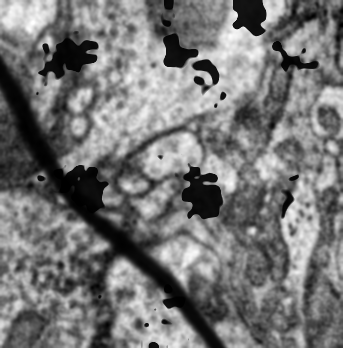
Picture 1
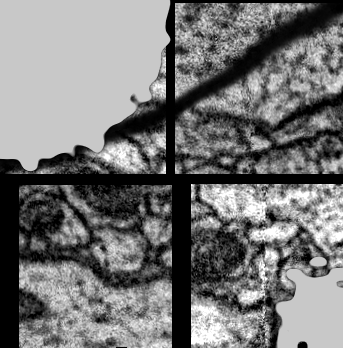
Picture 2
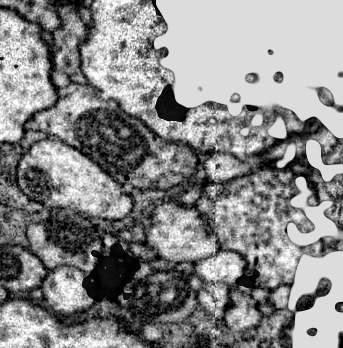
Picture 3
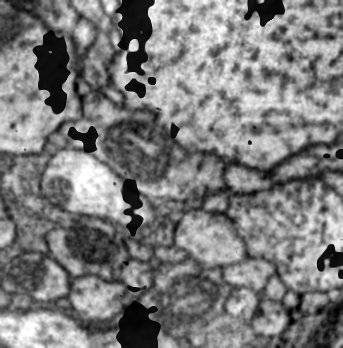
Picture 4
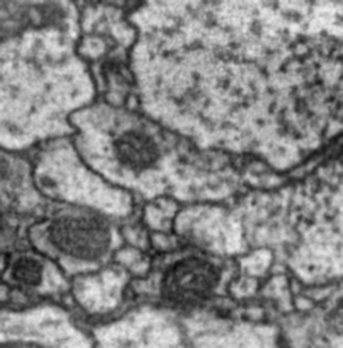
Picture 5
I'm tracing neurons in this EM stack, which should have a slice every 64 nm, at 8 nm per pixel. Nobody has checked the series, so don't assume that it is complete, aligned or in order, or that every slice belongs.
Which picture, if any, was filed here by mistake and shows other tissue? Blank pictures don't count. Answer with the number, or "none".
1

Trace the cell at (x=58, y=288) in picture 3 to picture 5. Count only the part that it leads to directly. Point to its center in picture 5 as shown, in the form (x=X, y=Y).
(x=99, y=294)

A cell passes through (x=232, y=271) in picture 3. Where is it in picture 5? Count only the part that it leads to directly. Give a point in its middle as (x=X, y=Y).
(x=257, y=264)

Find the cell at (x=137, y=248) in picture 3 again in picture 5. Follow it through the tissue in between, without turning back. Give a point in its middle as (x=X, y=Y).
(x=162, y=242)

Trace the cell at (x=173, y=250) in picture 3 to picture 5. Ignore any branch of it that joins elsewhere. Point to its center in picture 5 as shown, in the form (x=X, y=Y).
(x=203, y=225)

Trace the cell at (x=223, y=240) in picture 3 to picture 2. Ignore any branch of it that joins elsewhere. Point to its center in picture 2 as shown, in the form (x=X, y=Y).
(x=333, y=195)

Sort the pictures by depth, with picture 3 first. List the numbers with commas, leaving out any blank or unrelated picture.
3, 4, 2, 5

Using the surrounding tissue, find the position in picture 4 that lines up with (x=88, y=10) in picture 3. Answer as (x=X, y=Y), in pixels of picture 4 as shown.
(x=113, y=21)

